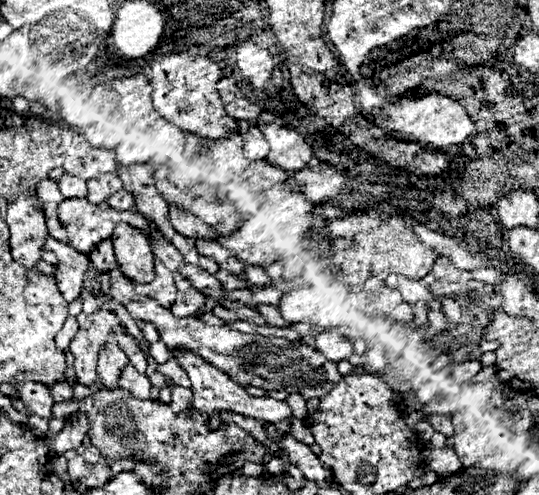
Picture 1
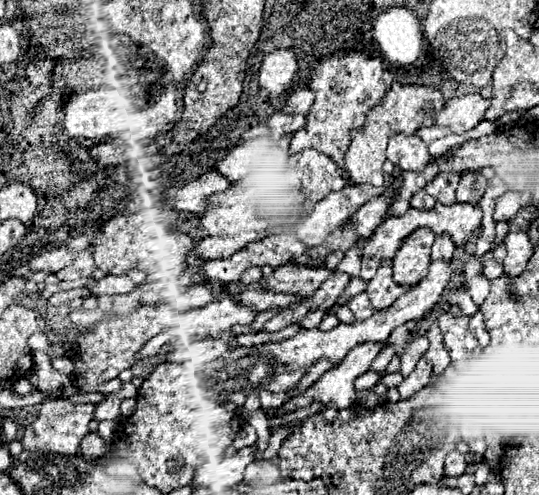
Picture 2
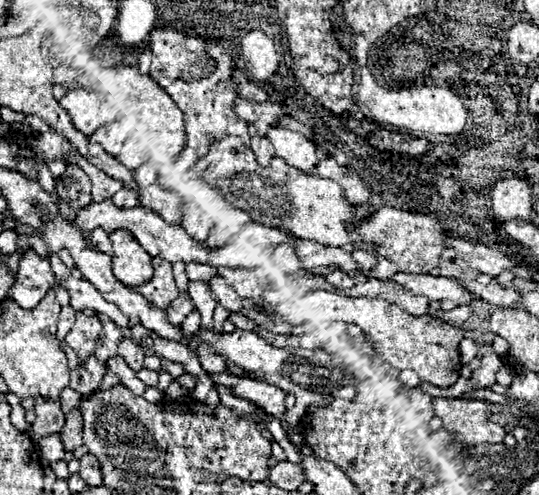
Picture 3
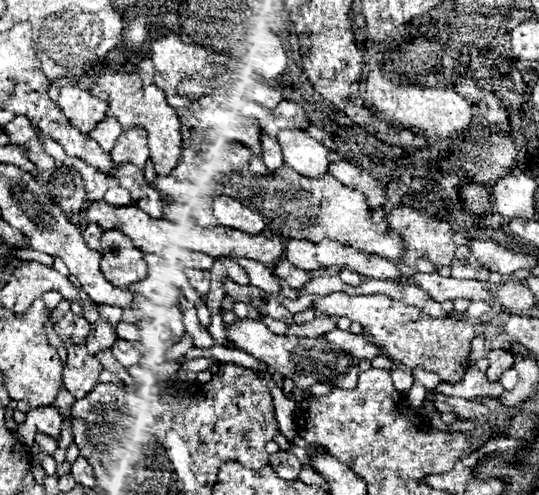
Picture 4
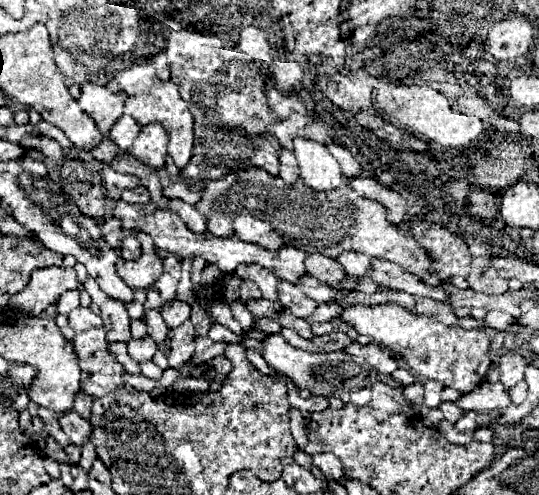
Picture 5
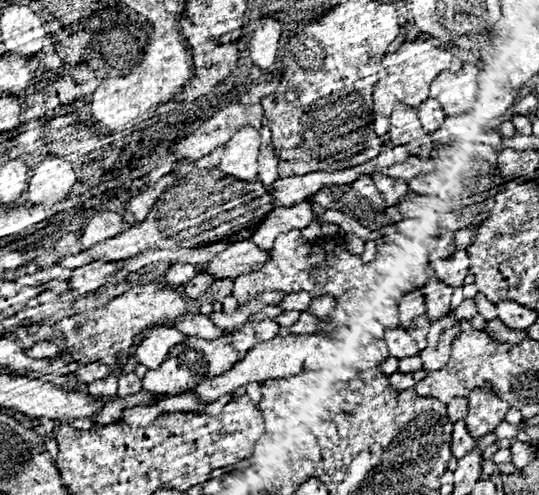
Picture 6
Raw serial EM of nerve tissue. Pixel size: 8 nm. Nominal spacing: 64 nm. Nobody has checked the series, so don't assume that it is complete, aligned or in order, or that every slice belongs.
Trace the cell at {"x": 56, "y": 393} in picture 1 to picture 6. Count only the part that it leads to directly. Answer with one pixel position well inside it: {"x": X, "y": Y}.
{"x": 456, "y": 409}

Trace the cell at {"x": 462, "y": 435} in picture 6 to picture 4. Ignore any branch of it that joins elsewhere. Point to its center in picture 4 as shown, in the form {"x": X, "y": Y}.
{"x": 46, "y": 420}

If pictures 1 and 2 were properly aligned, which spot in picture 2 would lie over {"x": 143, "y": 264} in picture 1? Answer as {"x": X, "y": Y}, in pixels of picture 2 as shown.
{"x": 401, "y": 267}

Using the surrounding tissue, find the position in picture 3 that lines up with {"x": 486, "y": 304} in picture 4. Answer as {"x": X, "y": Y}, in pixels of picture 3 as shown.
{"x": 478, "y": 303}

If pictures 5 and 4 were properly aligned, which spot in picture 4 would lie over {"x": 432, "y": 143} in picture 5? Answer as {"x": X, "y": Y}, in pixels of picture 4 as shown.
{"x": 419, "y": 131}

